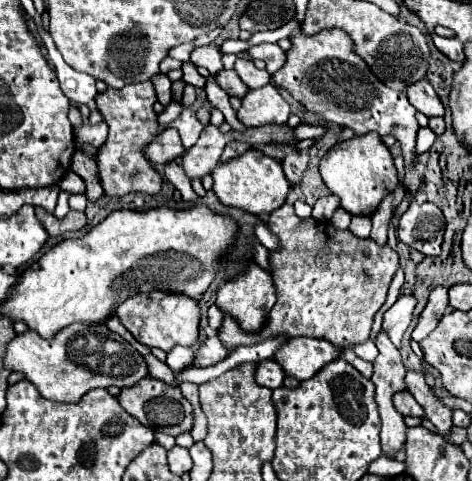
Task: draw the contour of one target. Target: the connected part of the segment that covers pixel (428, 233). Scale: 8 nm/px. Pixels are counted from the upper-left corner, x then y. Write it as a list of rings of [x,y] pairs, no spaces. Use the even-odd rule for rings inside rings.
[[[413,200],[399,220],[397,238],[425,256],[439,256],[443,232],[445,232],[443,212],[431,202],[417,204]]]

